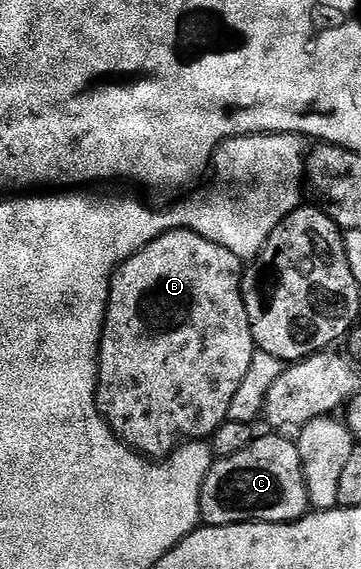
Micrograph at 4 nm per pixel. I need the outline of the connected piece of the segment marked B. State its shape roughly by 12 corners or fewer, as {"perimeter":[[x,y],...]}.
{"perimeter":[[165,231],[110,279],[98,412],[161,461],[229,417],[244,263]]}

